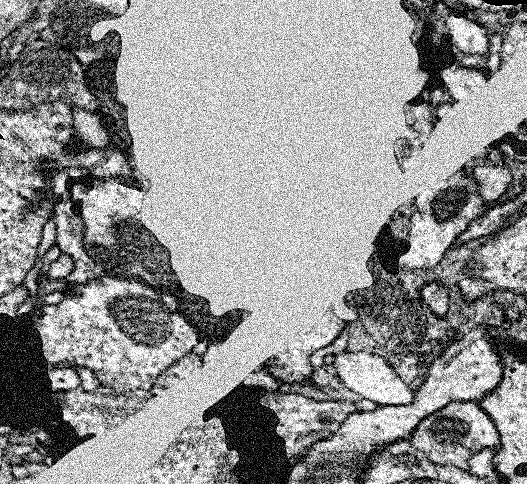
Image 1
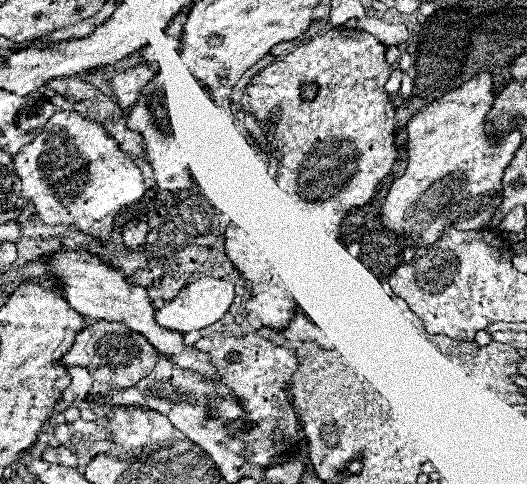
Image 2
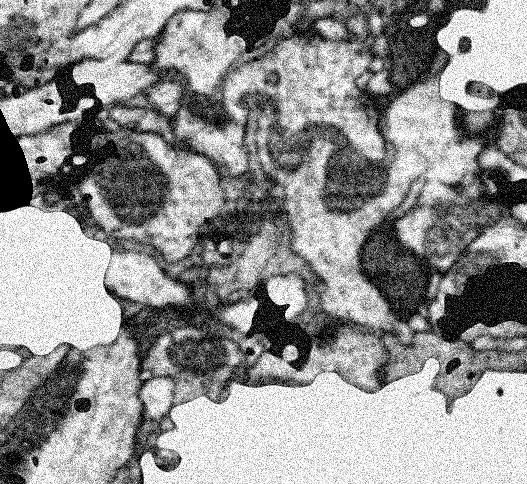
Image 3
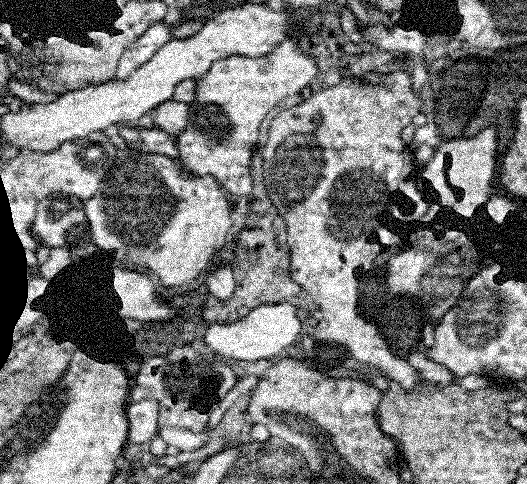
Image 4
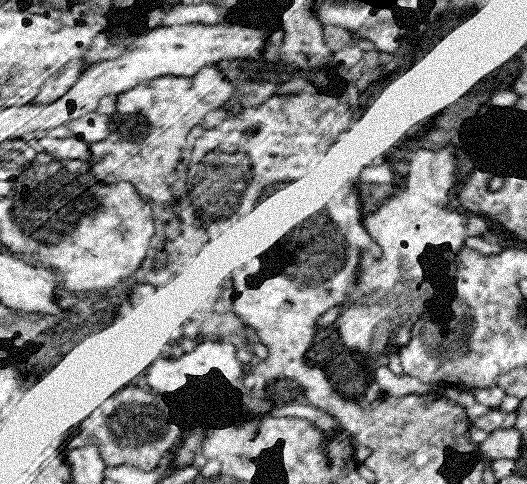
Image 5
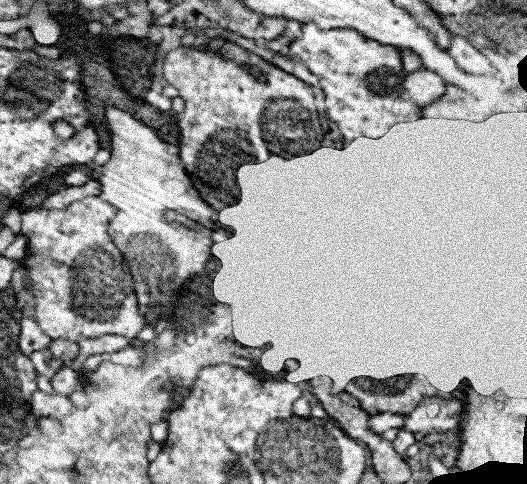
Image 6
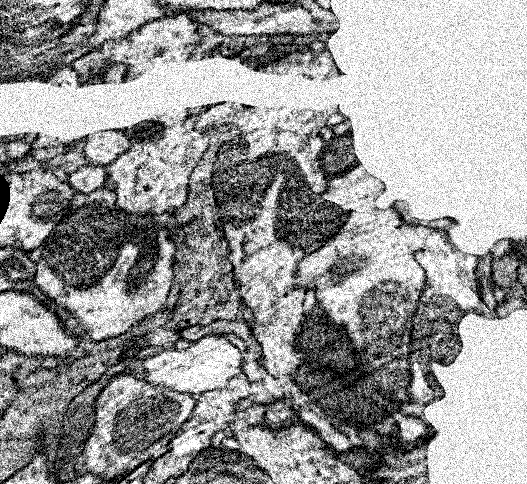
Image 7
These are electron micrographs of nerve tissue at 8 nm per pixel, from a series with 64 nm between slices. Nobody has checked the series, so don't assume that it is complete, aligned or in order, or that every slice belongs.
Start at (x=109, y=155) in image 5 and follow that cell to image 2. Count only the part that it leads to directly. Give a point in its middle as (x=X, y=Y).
(x=235, y=26)

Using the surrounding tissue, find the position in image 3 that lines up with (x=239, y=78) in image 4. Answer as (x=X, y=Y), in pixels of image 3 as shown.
(x=192, y=36)

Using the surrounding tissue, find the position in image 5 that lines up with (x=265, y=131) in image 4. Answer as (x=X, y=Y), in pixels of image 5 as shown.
(x=191, y=144)

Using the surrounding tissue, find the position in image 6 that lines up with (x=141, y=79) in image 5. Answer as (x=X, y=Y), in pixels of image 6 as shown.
(x=373, y=32)

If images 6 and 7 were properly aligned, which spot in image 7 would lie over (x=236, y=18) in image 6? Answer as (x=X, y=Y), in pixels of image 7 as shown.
(x=264, y=13)

